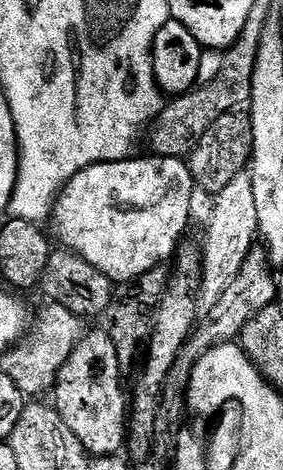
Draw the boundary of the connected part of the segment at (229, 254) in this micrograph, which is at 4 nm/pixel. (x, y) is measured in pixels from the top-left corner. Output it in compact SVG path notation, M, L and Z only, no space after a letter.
M248 172L235 175L235 179L231 179L231 183L227 183L227 187L216 194L214 201L217 202L213 205L209 234L205 237L205 245L203 244L203 268L199 286L199 305L205 311L215 307L223 291L227 291L227 287L239 275L243 259L247 259L259 237L255 215L255 187Z

